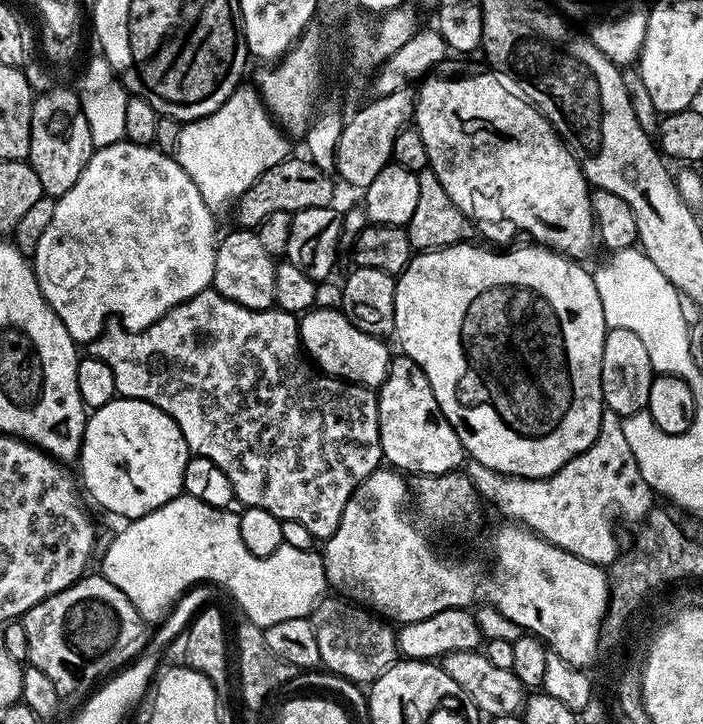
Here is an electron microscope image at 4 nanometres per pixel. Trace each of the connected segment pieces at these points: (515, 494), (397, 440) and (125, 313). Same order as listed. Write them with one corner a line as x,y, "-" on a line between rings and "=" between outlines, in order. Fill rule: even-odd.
605,411
598,438
585,452
566,462
566,466
562,466
562,470
558,470
553,476
541,480
527,480
521,476
507,476
498,470
490,470
490,466
482,466
475,462
467,465
466,474
476,491
487,503
489,500
504,515
505,521
530,528
543,540
549,540
554,546
583,560
589,560
592,564
611,566
618,559
612,515
615,512
633,512
637,518
640,518
651,512
654,507
652,501
654,493
646,478
642,478
642,470
638,470
638,462
634,462
634,453
626,442
626,434
622,434
621,419
618,414
=
408,356
391,357
384,383
378,389
376,405
383,459
393,469
416,476
437,476
455,472
465,463
466,453
458,434
454,434
454,426
440,412
438,398
434,398
426,374
=
127,142
111,144
105,148
96,148
92,153
90,162
86,162
78,182
74,182
74,186
70,186
70,190
66,190
66,194
56,200
54,218
50,222
50,226
46,226
46,234
42,234
42,238
38,240
38,246
34,253
34,267
38,286
42,290
46,302
54,310
54,314
58,314
62,326
66,326
70,338
75,340
77,345
87,346
94,338
102,335
105,328
109,327
111,320
108,319
111,316
117,316
120,319
117,320
119,327
131,332
141,332
149,328
154,322
158,322
158,318
165,316
174,306
178,306
182,302
194,298
194,294
205,292
212,287
212,279
216,269
216,249
218,247
215,219
217,220
217,217
202,198
198,186
194,186
190,174
186,174
186,170
182,170
182,166
176,161
175,155
162,152
155,146
129,144

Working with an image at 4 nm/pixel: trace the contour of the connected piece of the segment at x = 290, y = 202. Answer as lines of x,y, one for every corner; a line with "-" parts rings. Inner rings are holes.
289,158
278,162
278,166
270,166
270,170
266,170
266,174
262,174
258,182
254,182
254,186
250,186
250,190
246,190
246,194
242,194
236,201
234,212
236,211
236,220
240,223
237,225
244,230
256,230
261,222
270,218
270,214
295,214
311,208
327,208
336,196
336,188
331,179
333,177
329,173
323,172
307,158

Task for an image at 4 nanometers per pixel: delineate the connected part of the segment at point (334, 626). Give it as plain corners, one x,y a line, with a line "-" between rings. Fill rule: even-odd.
328,594
313,608
310,619
314,635
318,637
320,664
344,680
353,680
364,686
371,685
373,680
378,679
398,659
397,629
367,607
354,604
336,594

